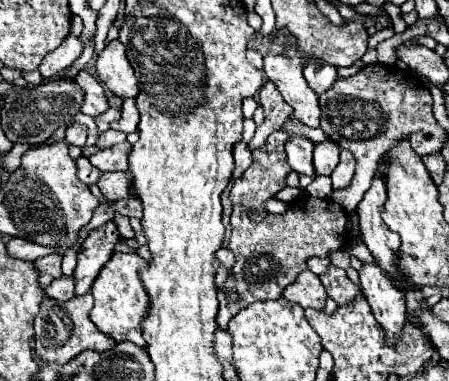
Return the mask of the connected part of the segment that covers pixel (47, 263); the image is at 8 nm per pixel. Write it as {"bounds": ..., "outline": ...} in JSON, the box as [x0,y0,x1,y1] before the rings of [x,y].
{"bounds":[35,255,61,277],"outline":[[[47,255],[35,261],[35,267],[41,273],[51,273],[53,277],[61,277],[61,255]]]}

